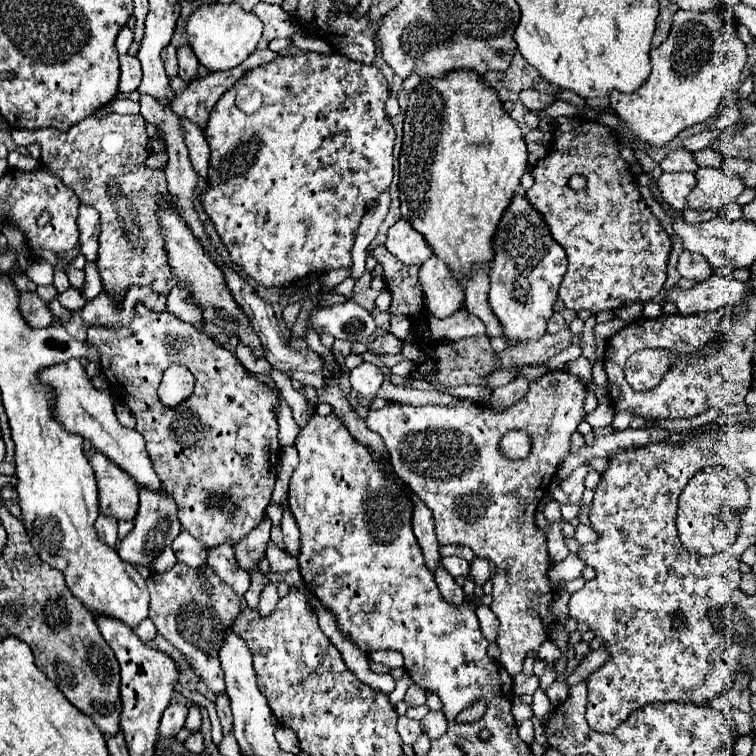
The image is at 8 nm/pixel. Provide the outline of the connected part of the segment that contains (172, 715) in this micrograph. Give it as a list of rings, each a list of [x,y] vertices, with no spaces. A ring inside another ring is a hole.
[[[170,704],[164,710],[162,720],[160,720],[160,740],[166,740],[182,730],[184,720],[186,720],[186,712],[188,712],[188,708],[182,704]]]

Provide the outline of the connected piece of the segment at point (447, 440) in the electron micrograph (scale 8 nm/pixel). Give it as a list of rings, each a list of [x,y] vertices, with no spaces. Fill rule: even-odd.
[[[556,370],[532,382],[528,394],[504,412],[492,412],[484,404],[476,406],[472,400],[462,398],[456,406],[410,406],[396,402],[386,404],[376,412],[370,410],[366,416],[366,426],[384,438],[396,476],[434,512],[438,542],[442,546],[468,546],[478,558],[488,558],[496,564],[496,574],[492,576],[496,590],[492,590],[494,602],[490,608],[500,620],[496,640],[502,650],[500,664],[510,676],[522,670],[528,652],[536,652],[538,646],[548,640],[548,630],[554,622],[548,612],[554,592],[546,576],[552,560],[546,552],[546,534],[536,528],[534,514],[558,470],[558,464],[570,454],[572,434],[586,418],[584,400],[586,386],[574,374]],[[510,430],[524,430],[530,436],[530,454],[522,460],[508,460],[500,452],[500,440]]]

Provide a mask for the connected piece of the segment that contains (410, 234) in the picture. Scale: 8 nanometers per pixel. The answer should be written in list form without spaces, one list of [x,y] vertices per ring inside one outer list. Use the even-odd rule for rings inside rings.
[[[398,220],[388,230],[386,248],[406,266],[412,266],[412,264],[420,266],[432,256],[430,246],[422,240],[422,236],[406,220]]]

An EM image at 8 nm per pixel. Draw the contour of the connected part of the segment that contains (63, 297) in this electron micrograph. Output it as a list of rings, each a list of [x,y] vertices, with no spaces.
[[[68,288],[66,292],[62,292],[60,296],[58,296],[58,300],[60,300],[60,304],[64,306],[64,308],[68,308],[68,310],[82,310],[84,308],[84,298],[82,298],[82,304],[78,304],[78,290],[74,290],[74,288]]]

